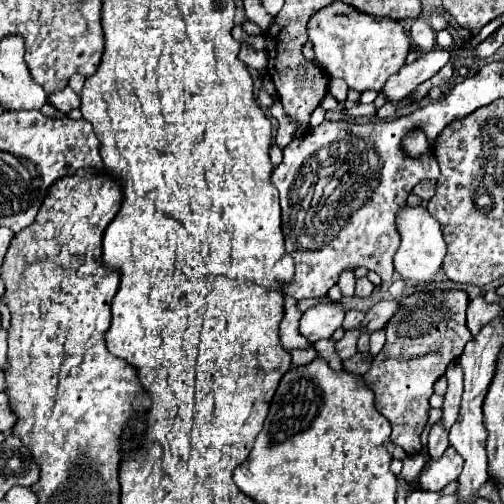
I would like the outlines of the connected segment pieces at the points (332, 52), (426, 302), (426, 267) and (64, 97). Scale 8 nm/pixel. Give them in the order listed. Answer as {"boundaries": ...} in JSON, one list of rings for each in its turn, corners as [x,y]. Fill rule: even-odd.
{"boundaries":[[[[332,2],[310,18],[308,40],[314,46],[316,62],[328,78],[342,78],[358,92],[380,92],[384,82],[404,66],[410,50],[410,36],[398,22],[392,18],[368,16],[344,2]]],[[[436,290],[420,292],[400,300],[402,310],[388,322],[386,344],[378,356],[374,356],[370,370],[362,376],[368,388],[376,394],[376,408],[392,424],[392,442],[402,446],[406,454],[418,454],[422,450],[422,430],[428,422],[430,396],[434,394],[434,382],[446,372],[446,366],[460,358],[466,342],[472,334],[466,328],[468,296],[462,290]]],[[[404,206],[398,212],[398,232],[402,236],[400,248],[394,256],[394,268],[404,280],[414,280],[414,282],[432,282],[434,276],[442,270],[442,262],[446,256],[446,242],[442,238],[440,224],[428,214],[424,206],[408,208]]],[[[64,88],[64,90],[60,90],[60,92],[56,92],[56,94],[52,94],[50,98],[48,98],[48,102],[56,108],[56,110],[60,110],[60,112],[70,112],[70,110],[74,110],[74,108],[78,108],[80,106],[80,96],[76,94],[76,92],[72,92],[70,88]]]]}

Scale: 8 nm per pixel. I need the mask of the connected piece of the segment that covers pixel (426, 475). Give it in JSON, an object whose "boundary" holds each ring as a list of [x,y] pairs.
{"boundary":[[[448,448],[444,452],[444,456],[440,460],[432,460],[420,474],[418,484],[422,490],[430,490],[430,492],[438,492],[442,486],[446,486],[448,482],[456,480],[456,476],[462,470],[462,458],[460,454],[456,454],[456,450]]]}

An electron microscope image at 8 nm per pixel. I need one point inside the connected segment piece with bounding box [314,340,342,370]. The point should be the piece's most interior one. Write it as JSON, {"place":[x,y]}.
{"place":[325,348]}

